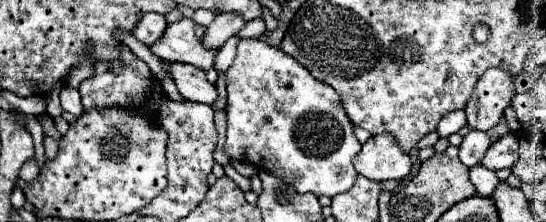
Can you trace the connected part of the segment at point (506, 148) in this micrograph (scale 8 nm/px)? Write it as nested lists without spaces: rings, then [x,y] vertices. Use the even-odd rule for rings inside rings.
[[[506,134],[488,148],[482,166],[488,170],[502,170],[512,168],[516,160],[518,160],[518,140],[514,134]]]

